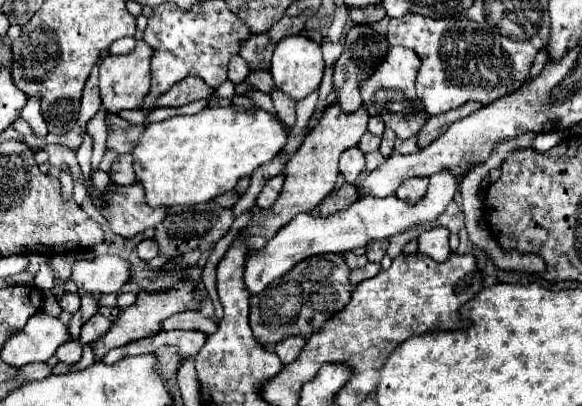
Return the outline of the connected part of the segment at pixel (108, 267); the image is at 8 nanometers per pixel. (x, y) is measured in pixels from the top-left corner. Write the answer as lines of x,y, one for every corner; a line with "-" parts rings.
98,256
94,260
78,260
70,280
78,284
80,294
120,292
130,276
130,264
120,256

